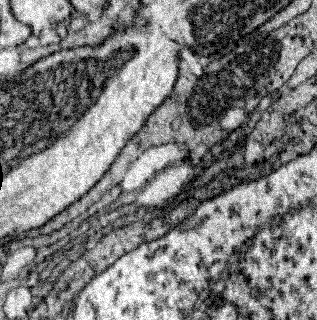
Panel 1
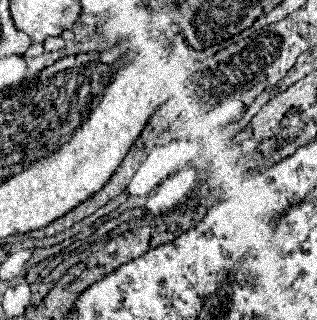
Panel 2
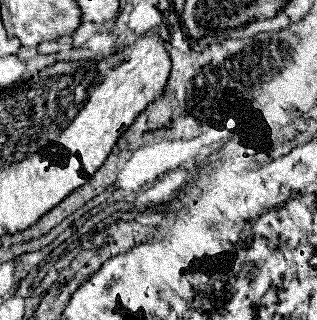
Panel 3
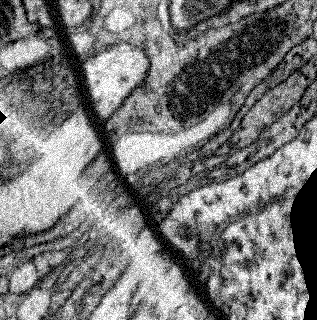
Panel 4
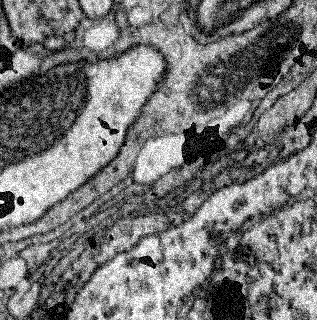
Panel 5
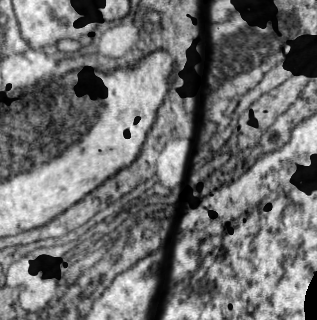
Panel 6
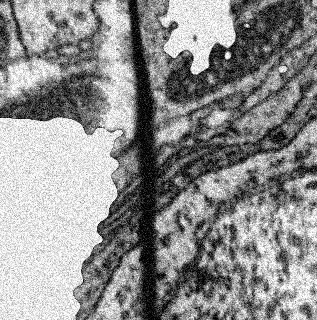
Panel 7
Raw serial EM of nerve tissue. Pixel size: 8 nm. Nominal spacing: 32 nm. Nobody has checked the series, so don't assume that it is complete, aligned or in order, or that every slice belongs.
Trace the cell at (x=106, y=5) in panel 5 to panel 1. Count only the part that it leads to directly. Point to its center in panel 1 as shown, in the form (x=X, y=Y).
(x=85, y=0)

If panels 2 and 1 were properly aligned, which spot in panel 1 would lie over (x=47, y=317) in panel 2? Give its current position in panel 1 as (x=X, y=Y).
(x=48, y=319)

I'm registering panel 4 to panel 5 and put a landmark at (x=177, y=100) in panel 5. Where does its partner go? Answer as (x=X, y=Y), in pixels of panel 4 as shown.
(x=155, y=98)

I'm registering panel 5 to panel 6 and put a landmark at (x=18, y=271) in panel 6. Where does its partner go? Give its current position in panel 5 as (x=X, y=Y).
(x=9, y=273)

